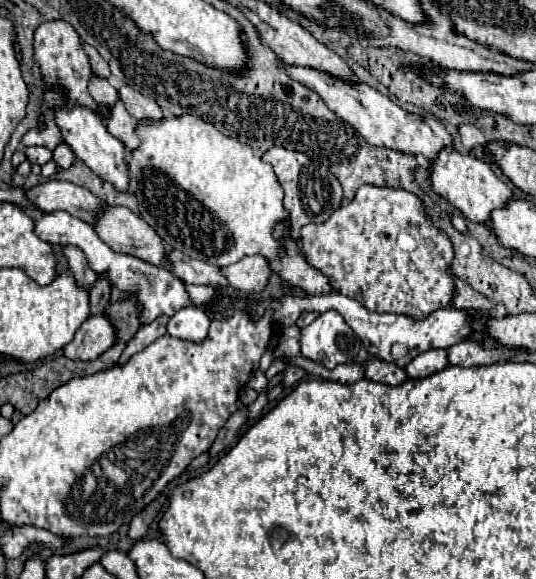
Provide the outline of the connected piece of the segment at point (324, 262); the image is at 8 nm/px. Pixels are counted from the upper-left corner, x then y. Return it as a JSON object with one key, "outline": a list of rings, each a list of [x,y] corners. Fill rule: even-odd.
{"outline":[[[366,184],[366,186],[360,186],[358,192],[356,192],[356,196],[354,196],[354,200],[350,200],[350,202],[344,204],[344,206],[340,206],[324,224],[306,224],[306,226],[300,230],[300,234],[302,234],[302,238],[300,238],[300,240],[302,240],[302,250],[304,250],[306,258],[308,258],[308,262],[310,262],[314,268],[318,268],[320,272],[324,272],[326,276],[330,276],[332,286],[338,288],[340,294],[344,294],[344,296],[348,296],[348,298],[360,302],[360,304],[366,306],[368,310],[406,314],[406,316],[412,316],[412,318],[418,318],[418,320],[420,320],[420,318],[424,318],[424,316],[432,314],[432,312],[438,310],[438,308],[448,308],[450,302],[452,302],[452,296],[454,296],[454,280],[452,280],[452,276],[446,274],[446,270],[450,268],[450,262],[452,262],[452,258],[454,258],[454,250],[452,250],[452,244],[450,244],[450,238],[448,238],[444,232],[440,232],[440,230],[432,224],[432,220],[430,220],[430,216],[426,214],[426,210],[424,210],[424,206],[422,206],[422,202],[420,202],[420,198],[414,196],[414,194],[410,194],[410,192],[406,192],[406,190],[378,188],[378,186],[368,186],[368,184]]]}

